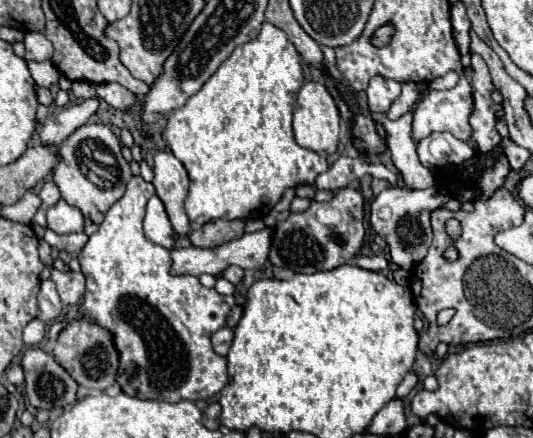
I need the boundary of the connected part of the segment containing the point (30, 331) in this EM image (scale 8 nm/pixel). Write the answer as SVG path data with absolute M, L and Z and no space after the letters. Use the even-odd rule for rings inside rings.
M34 319L24 327L24 343L26 345L38 345L42 341L44 333L46 333L46 325L40 323L38 319Z

